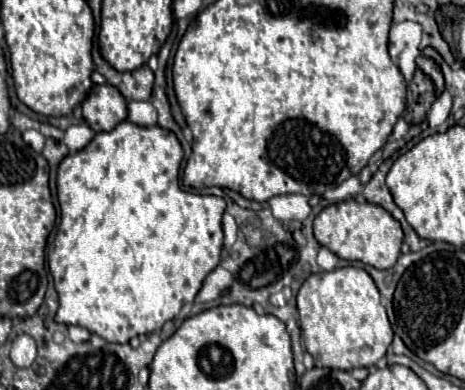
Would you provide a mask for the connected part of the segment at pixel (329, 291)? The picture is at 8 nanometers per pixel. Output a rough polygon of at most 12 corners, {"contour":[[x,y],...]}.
{"contour":[[365,269],[311,275],[296,295],[317,367],[371,367],[393,341]]}

